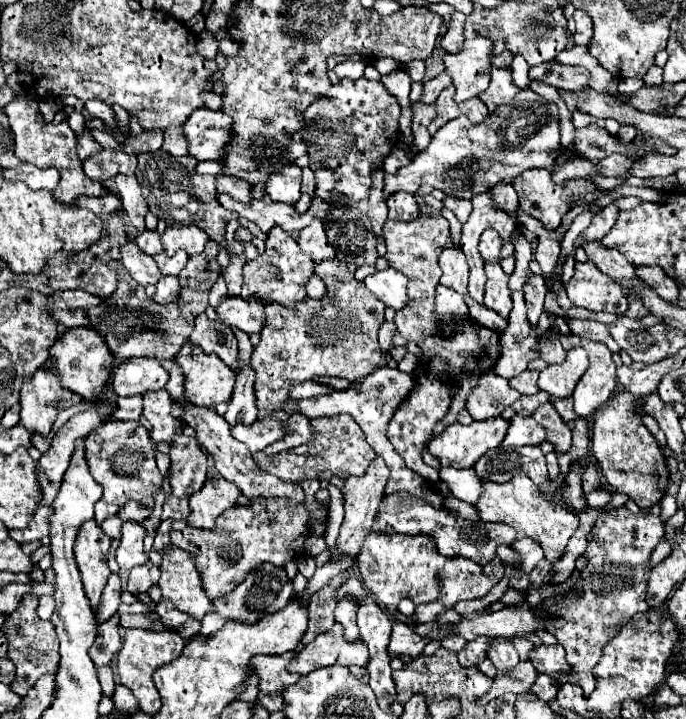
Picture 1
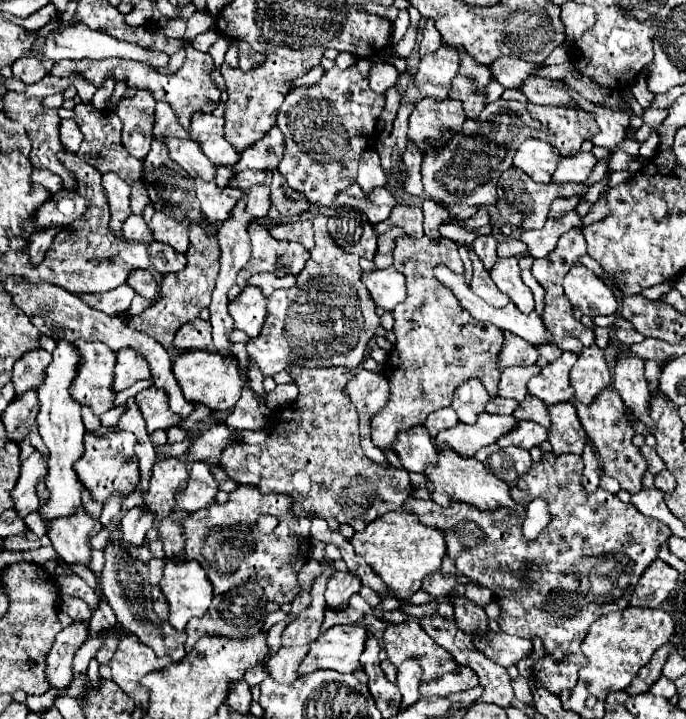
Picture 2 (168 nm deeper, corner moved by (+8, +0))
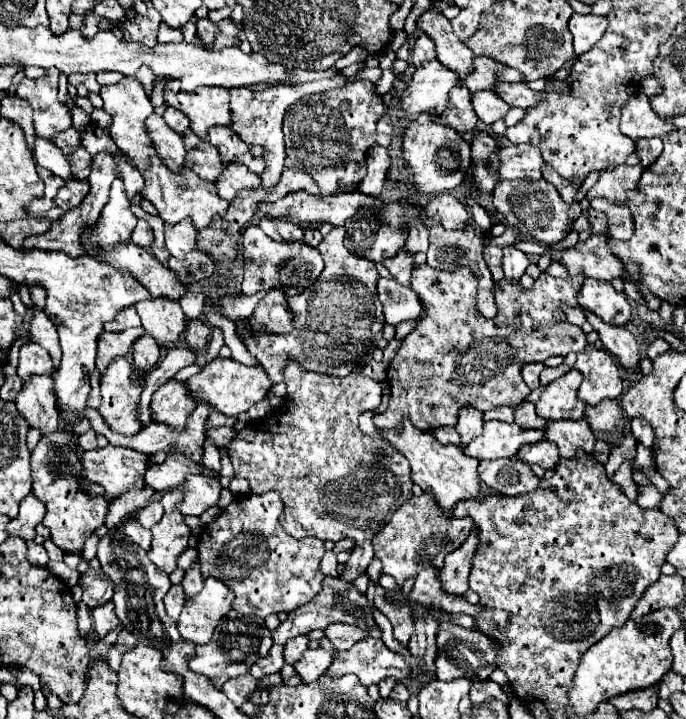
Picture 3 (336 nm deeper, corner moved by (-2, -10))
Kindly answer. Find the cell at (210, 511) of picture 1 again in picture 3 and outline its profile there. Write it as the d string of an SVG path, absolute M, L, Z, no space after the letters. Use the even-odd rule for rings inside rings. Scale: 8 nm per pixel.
M187 475L187 483L183 483L183 501L179 503L179 511L183 515L201 515L209 507L217 505L221 497L221 485L217 479L209 475Z

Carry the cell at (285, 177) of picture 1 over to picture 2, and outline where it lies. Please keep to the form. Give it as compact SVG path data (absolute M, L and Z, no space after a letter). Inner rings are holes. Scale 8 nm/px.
M235 171L235 175L233 175L231 181L243 191L247 187L253 187L253 185L263 183L263 179L265 179L265 173L263 171Z

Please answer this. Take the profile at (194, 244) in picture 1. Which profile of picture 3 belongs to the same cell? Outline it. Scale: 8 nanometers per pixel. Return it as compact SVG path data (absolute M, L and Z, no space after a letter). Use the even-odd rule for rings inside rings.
M183 219L175 225L165 225L165 247L175 259L185 259L189 251L195 249L197 229L191 219Z

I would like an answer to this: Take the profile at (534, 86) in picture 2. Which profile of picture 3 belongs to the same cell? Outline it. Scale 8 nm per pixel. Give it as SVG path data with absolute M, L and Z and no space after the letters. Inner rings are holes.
M499 83L499 87L495 87L495 91L511 107L527 109L527 107L535 107L543 101L543 93L529 89L525 83Z

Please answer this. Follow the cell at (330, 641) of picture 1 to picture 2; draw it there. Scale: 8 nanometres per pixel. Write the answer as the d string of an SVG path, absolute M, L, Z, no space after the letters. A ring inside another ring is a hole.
M335 625L321 633L303 659L299 673L317 669L333 669L339 673L361 671L359 657L365 649L365 633L365 629L353 625Z

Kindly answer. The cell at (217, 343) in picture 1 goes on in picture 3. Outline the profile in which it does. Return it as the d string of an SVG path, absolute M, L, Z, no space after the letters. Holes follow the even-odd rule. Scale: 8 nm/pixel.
M197 319L187 321L187 337L185 337L185 345L193 351L201 351L209 345L209 337L211 337L211 329L207 325L203 325Z

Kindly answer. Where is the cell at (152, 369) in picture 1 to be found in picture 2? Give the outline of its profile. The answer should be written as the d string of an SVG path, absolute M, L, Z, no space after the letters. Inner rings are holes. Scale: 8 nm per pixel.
M131 349L117 351L115 381L113 381L113 389L115 391L123 391L123 389L131 387L135 381L149 379L149 377L151 377L149 365L139 353L133 353Z

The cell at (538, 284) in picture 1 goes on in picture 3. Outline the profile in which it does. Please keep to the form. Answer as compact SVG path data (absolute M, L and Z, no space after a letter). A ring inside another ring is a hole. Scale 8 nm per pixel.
M505 247L503 249L503 271L505 271L505 279L511 281L519 281L525 275L525 269L529 265L529 259L525 253L513 249L513 247Z

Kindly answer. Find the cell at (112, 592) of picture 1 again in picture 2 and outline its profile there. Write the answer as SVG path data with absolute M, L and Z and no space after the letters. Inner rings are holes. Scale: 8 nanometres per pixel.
M73 623L65 627L57 637L55 643L47 655L47 677L51 681L51 687L67 687L73 679L73 655L81 647L81 643L87 639L87 627L83 623Z

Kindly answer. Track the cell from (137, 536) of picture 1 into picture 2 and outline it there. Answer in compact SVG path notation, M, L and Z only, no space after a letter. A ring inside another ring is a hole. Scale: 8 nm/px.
M133 507L121 519L121 539L125 543L141 545L145 539L145 533L153 527L153 523L155 523L155 513L151 509Z

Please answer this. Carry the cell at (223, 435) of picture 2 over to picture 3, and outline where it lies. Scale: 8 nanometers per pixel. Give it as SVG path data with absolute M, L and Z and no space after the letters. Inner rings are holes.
M171 453L167 455L165 463L149 467L145 479L147 479L147 485L151 485L155 491L169 491L171 487L183 485L189 473L195 473L195 471L203 473L203 469L205 469L203 463L195 463L191 457L181 453Z

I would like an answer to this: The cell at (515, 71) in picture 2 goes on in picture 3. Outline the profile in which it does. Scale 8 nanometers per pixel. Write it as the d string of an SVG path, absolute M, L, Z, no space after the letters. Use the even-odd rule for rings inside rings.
M475 59L475 71L461 83L465 85L469 91L479 91L479 89L491 89L491 87L497 87L499 79L497 79L497 71L499 69L505 69L507 65L503 63L495 63L493 59Z

